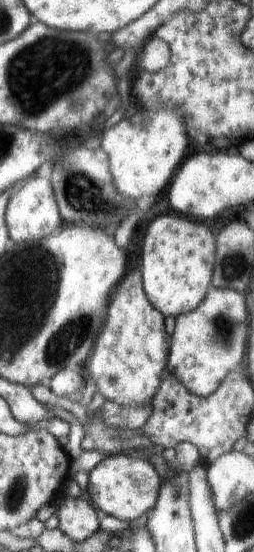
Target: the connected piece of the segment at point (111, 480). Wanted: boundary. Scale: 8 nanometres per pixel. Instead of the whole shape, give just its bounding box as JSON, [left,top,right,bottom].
[87,456,161,523]

